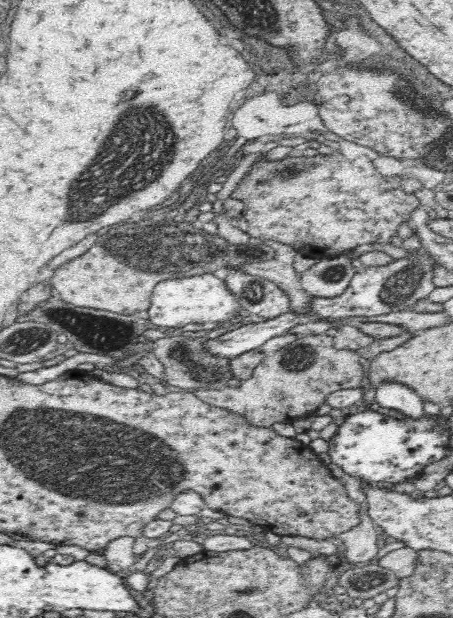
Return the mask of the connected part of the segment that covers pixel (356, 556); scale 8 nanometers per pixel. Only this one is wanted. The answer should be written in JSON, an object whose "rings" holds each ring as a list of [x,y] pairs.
{"rings":[[[370,514],[362,515],[362,522],[340,538],[349,564],[366,565],[380,556],[378,548],[378,531]]]}

